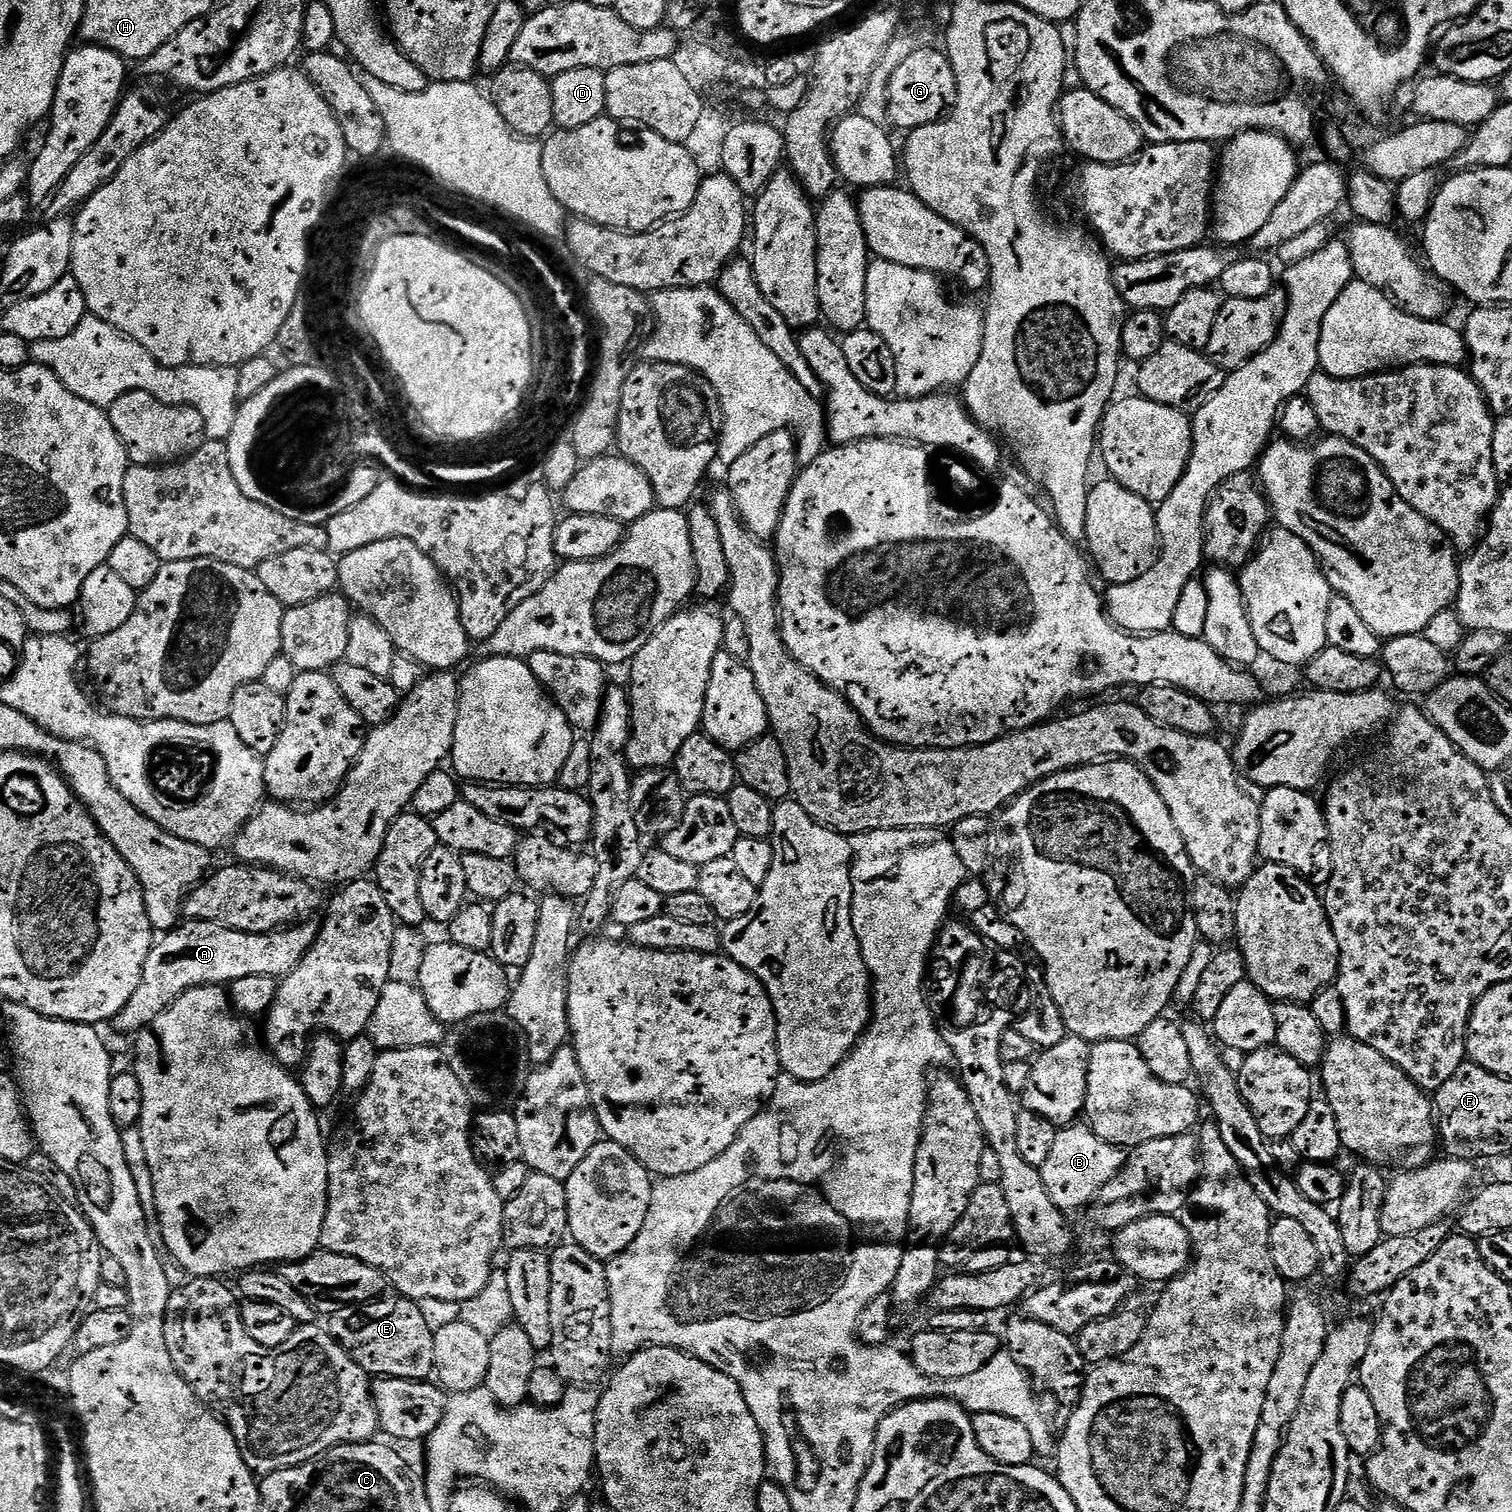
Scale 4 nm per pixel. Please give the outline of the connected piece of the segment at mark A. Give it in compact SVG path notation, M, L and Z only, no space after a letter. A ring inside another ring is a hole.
M185 919L153 943L150 958L146 958L146 966L142 966L142 982L138 982L134 998L118 1010L116 1017L110 1021L110 1028L116 1032L139 1034L191 988L207 984L229 986L240 978L289 976L294 966L298 966L298 962L302 962L314 946L320 929L319 923L301 922L274 932L250 934L223 928L214 922Z

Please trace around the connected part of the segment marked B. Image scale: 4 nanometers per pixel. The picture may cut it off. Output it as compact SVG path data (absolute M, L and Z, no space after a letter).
M1076 1122L1059 1129L1053 1150L1039 1170L1054 1206L1065 1214L1072 1214L1079 1208L1080 1211L1087 1209L1092 1199L1110 1182L1110 1178L1122 1170L1125 1159L1125 1149L1102 1142L1102 1138L1098 1138L1098 1134L1094 1134L1087 1123Z

